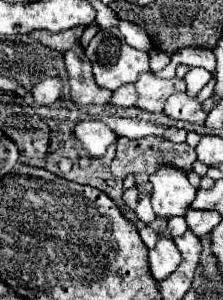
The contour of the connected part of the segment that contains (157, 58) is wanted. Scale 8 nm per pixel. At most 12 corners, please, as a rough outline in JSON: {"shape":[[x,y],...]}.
{"shape":[[153,50],[151,70],[163,70],[171,62],[171,56],[163,50]]}

